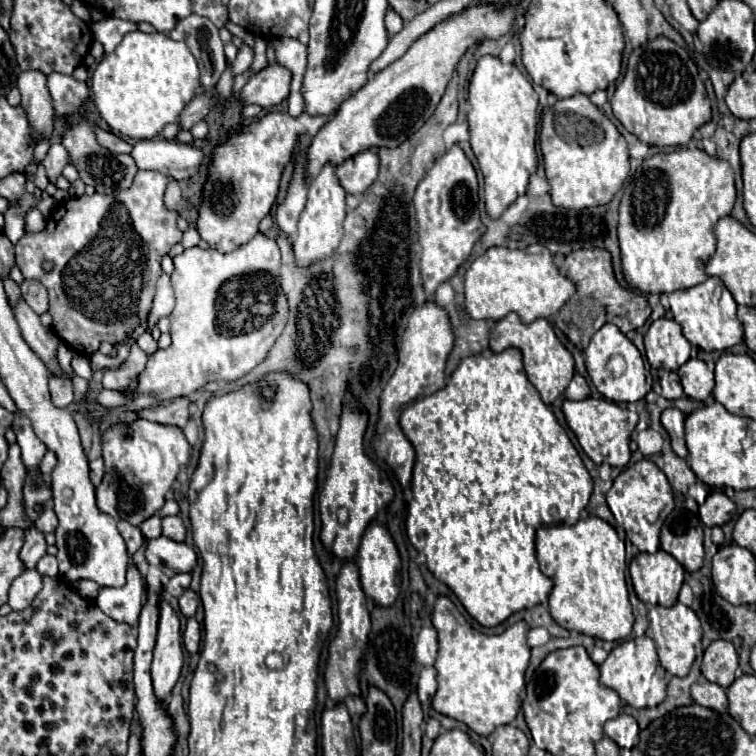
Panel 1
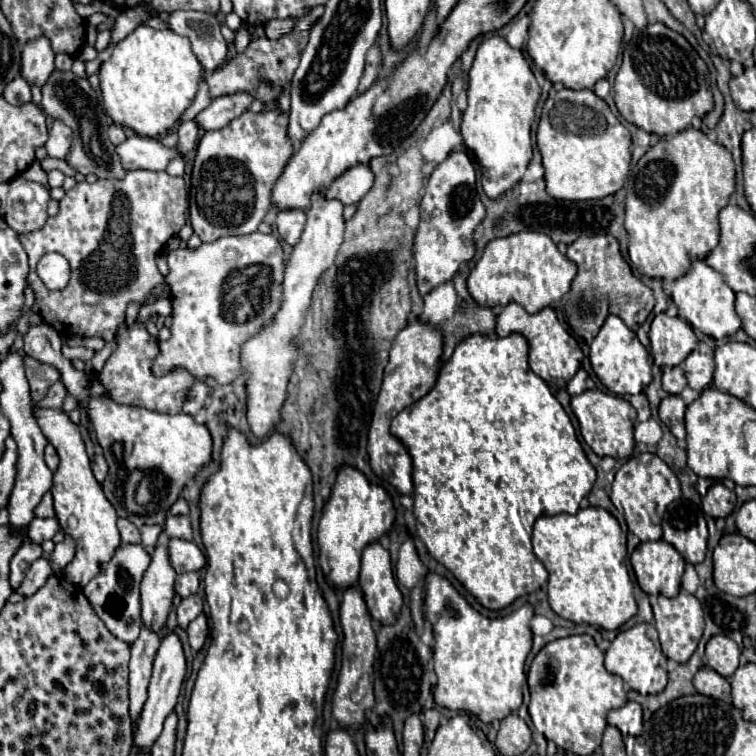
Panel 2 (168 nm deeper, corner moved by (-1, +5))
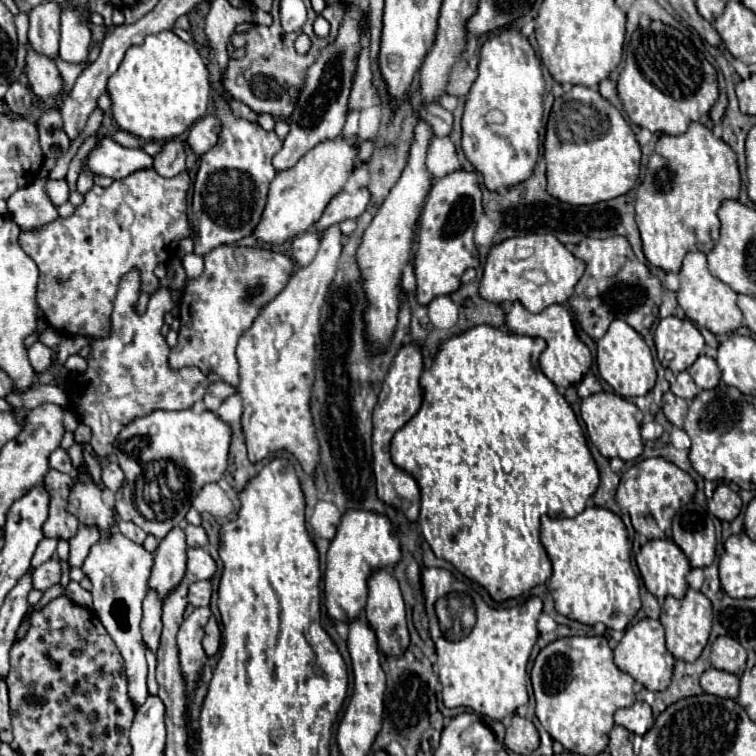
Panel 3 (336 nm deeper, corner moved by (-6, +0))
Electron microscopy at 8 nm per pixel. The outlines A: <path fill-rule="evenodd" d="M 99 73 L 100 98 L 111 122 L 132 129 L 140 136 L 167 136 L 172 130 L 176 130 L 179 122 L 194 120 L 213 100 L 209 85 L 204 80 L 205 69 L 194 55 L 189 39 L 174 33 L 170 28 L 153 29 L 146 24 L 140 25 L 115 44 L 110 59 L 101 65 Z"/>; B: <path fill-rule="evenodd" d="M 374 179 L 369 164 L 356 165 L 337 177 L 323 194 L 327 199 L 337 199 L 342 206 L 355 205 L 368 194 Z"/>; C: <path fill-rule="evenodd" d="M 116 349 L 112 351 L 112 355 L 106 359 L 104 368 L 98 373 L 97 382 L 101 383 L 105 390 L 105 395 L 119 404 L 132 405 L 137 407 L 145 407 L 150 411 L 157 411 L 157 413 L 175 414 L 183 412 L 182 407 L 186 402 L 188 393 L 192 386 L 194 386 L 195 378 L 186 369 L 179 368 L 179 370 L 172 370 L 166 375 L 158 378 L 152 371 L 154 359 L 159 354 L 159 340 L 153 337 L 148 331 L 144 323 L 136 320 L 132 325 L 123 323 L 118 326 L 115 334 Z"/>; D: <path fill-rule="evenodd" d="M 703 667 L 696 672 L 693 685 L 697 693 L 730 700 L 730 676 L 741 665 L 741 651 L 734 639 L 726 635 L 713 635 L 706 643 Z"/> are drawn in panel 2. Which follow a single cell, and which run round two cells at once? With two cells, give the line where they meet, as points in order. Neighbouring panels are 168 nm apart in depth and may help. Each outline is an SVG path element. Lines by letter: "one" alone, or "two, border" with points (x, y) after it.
A: two, border (203, 78), (199, 83), (197, 93), (192, 102), (182, 113), (181, 120)
B: one
C: one
D: two, border (703, 666), (710, 666), (719, 674), (728, 678)

